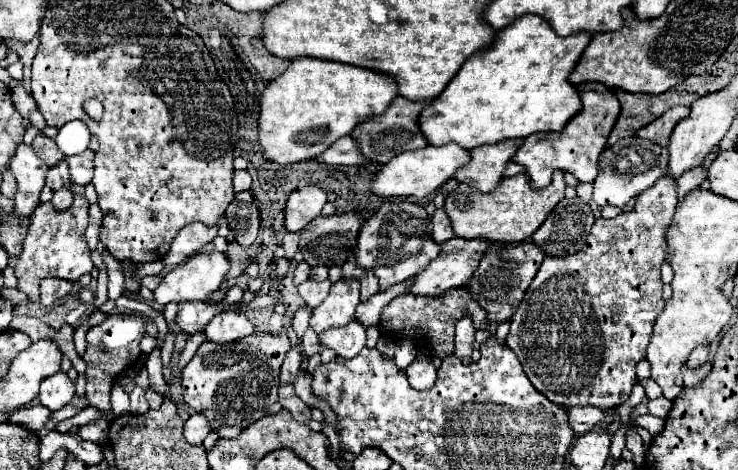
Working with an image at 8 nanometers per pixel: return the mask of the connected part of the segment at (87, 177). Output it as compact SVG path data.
M90 149L72 155L66 159L70 167L70 179L72 185L88 185L92 181L92 171L94 171L94 153Z

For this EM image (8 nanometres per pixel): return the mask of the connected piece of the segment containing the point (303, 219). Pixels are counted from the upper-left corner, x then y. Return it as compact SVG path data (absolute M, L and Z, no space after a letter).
M316 185L292 191L286 197L284 205L284 227L288 231L302 231L312 219L320 215L324 203L326 203L326 193Z

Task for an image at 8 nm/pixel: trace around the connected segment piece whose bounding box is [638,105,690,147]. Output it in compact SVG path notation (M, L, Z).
M684 105L672 107L672 109L668 109L662 117L658 117L658 119L652 121L650 125L642 127L642 129L638 131L638 137L650 139L650 141L666 147L666 145L670 143L670 135L672 135L672 131L674 131L676 123L682 121L688 113L690 113L690 107L684 107Z

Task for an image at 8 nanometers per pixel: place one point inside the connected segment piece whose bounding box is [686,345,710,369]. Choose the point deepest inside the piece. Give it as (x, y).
(700, 355)

